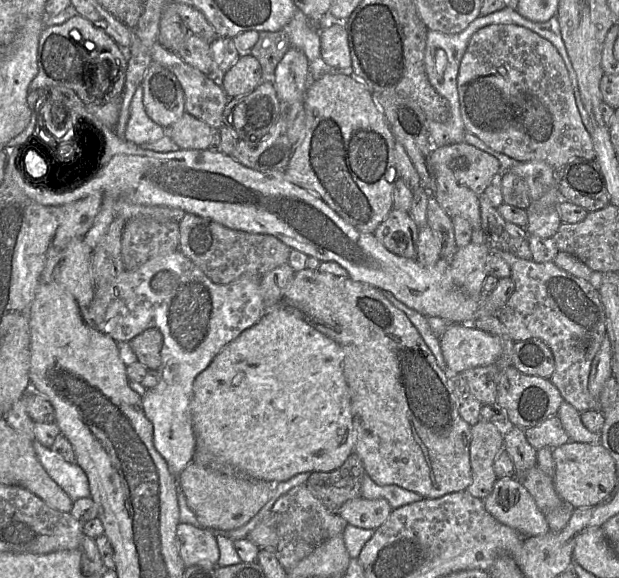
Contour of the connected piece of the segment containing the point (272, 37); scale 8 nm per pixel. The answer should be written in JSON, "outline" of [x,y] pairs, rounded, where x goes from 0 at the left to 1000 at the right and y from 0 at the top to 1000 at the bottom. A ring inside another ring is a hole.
{"outline":[[[462,48],[441,55],[422,54],[404,93],[418,106],[426,133],[439,135],[447,111],[468,81]]]}

